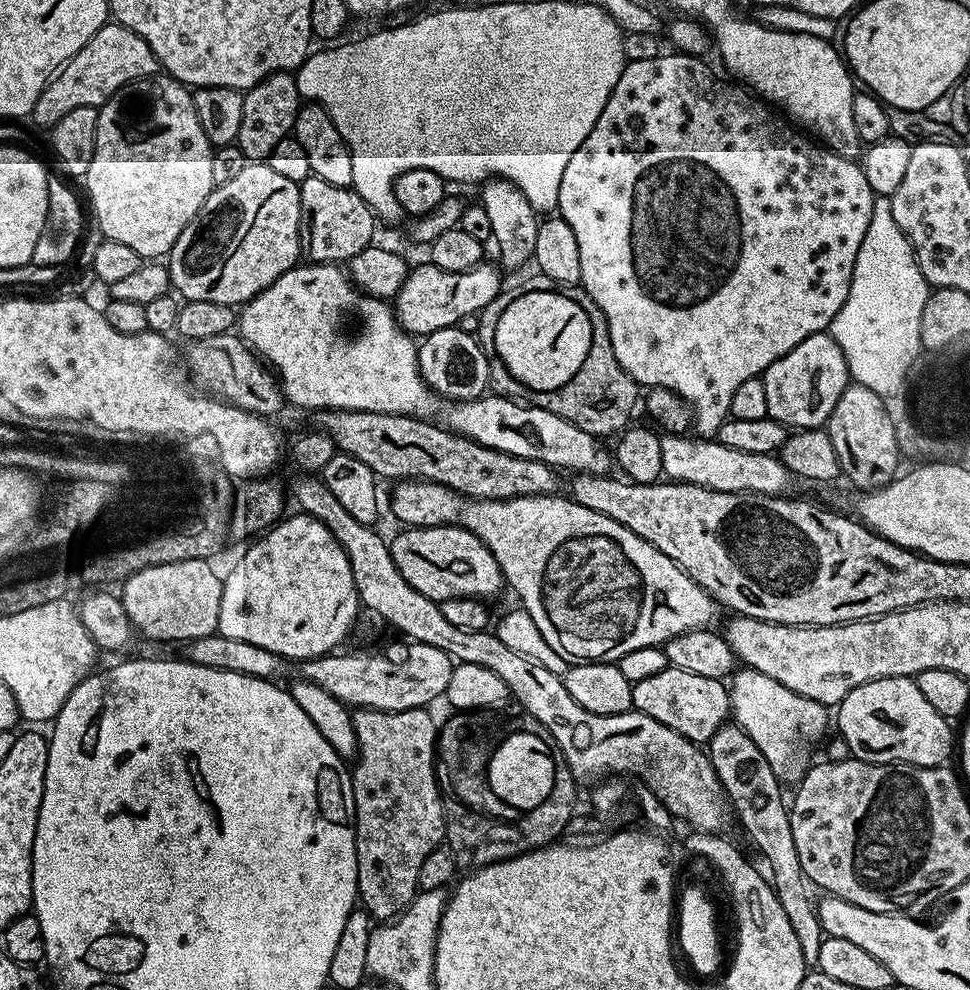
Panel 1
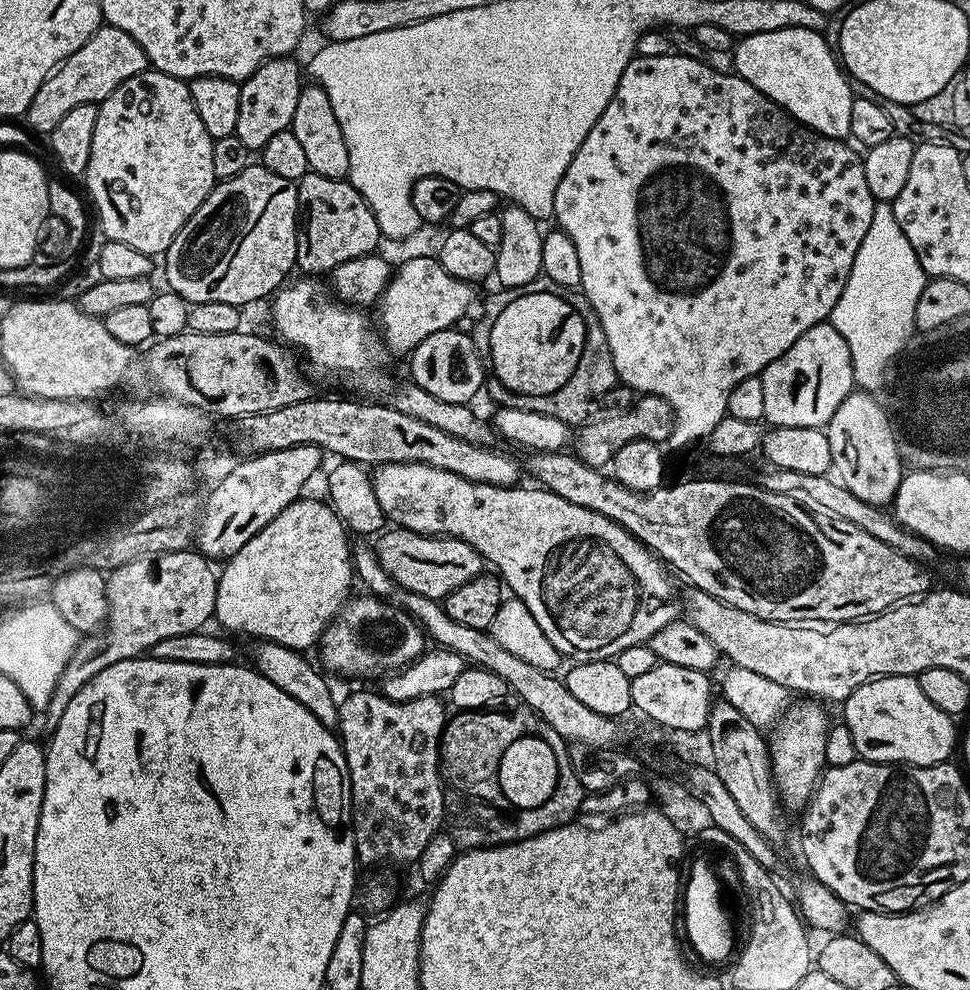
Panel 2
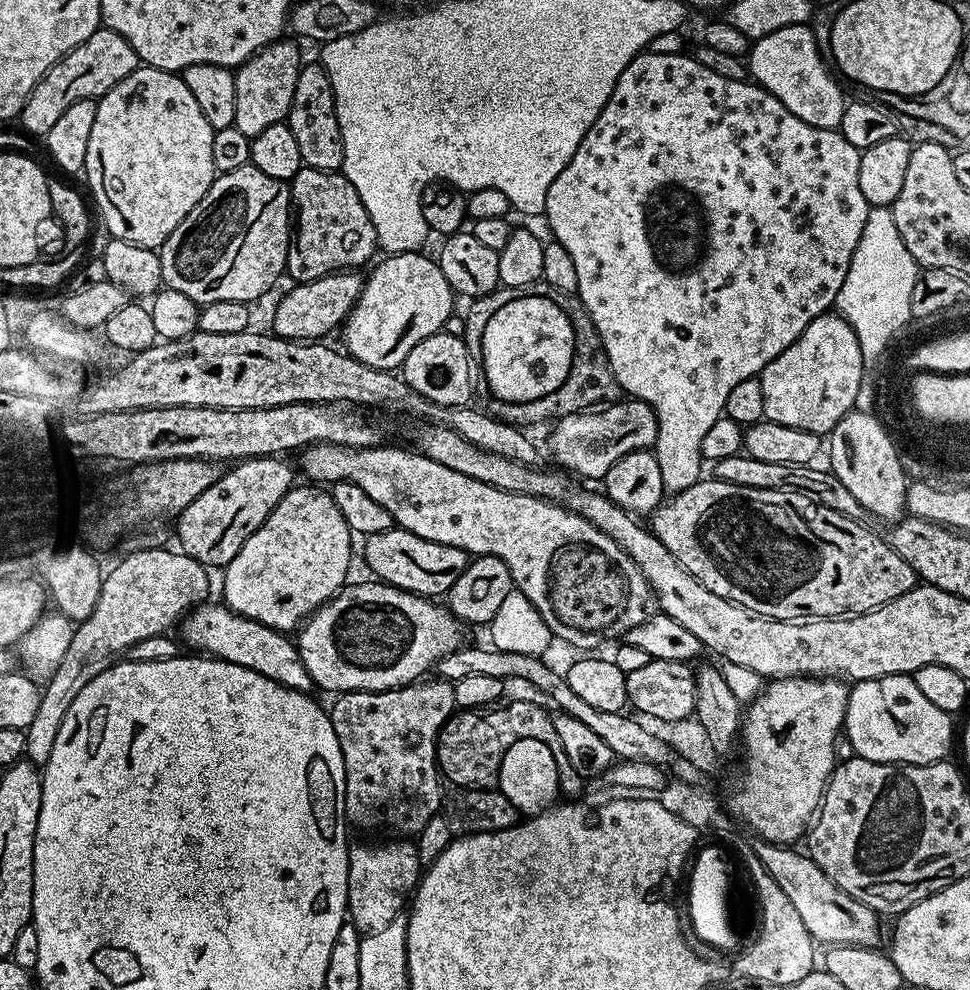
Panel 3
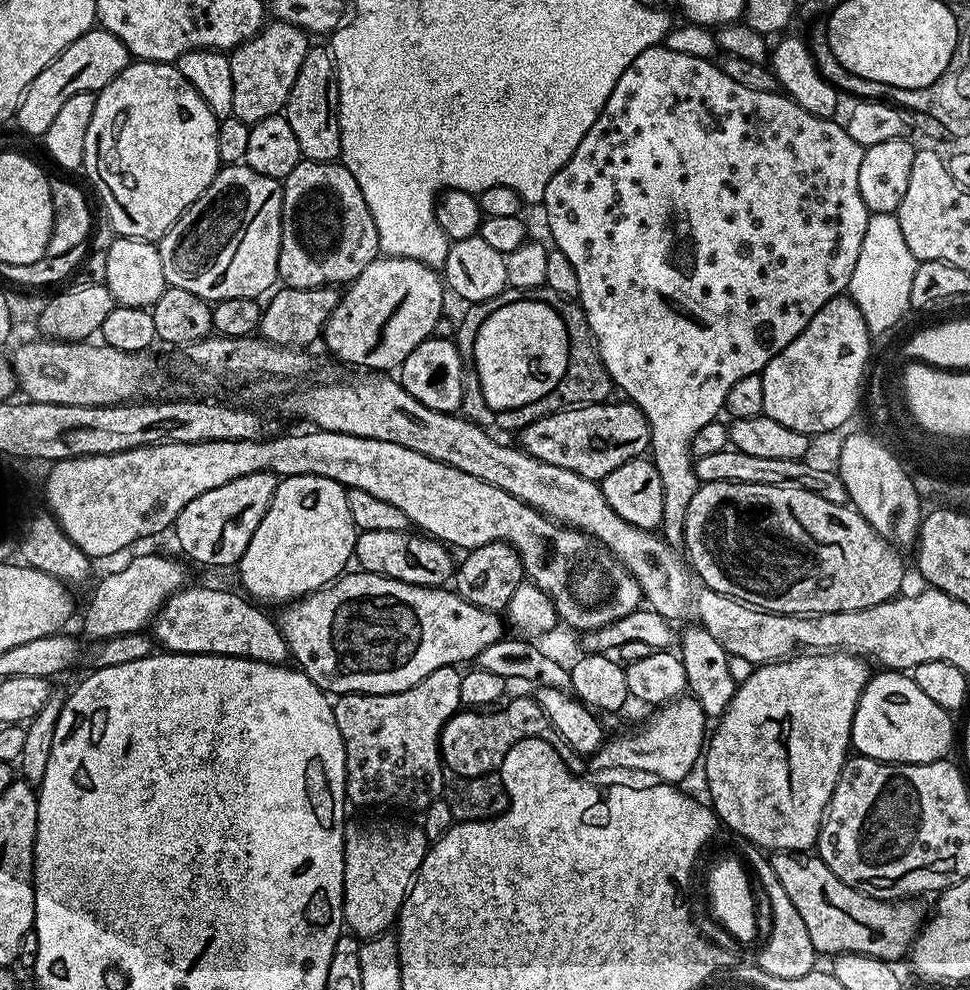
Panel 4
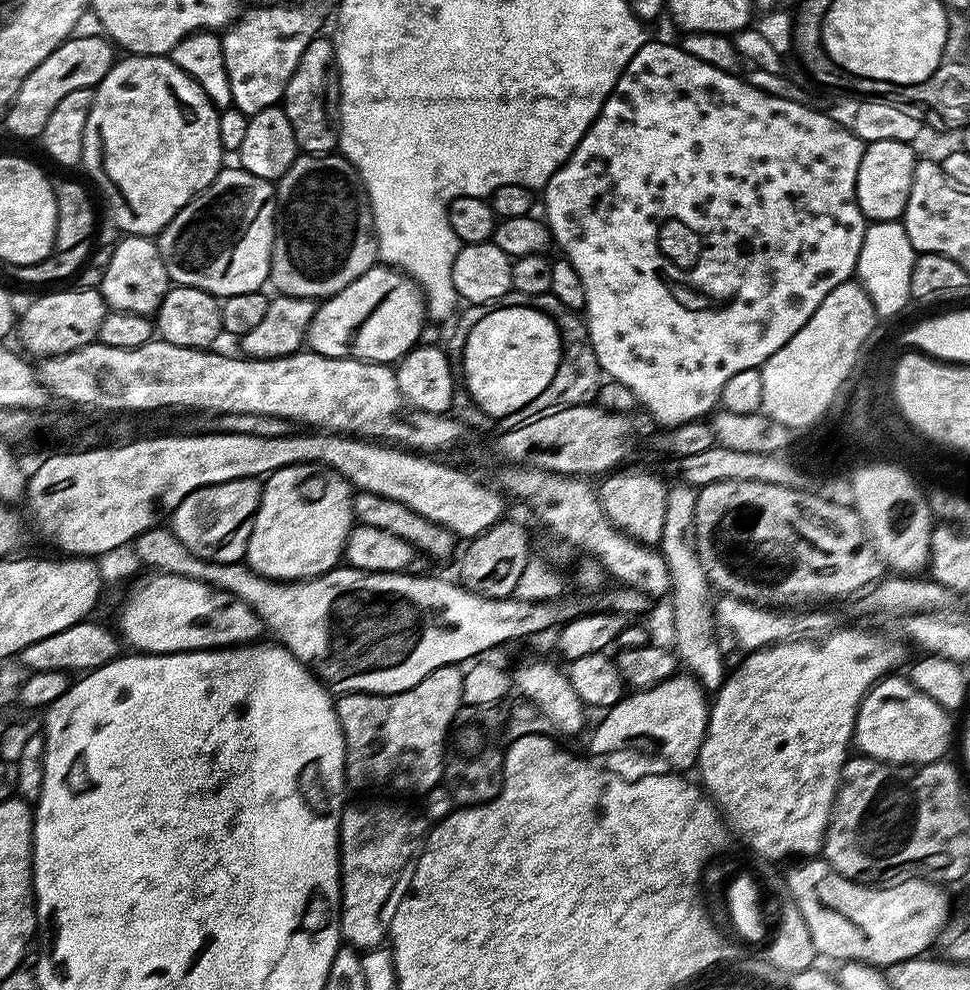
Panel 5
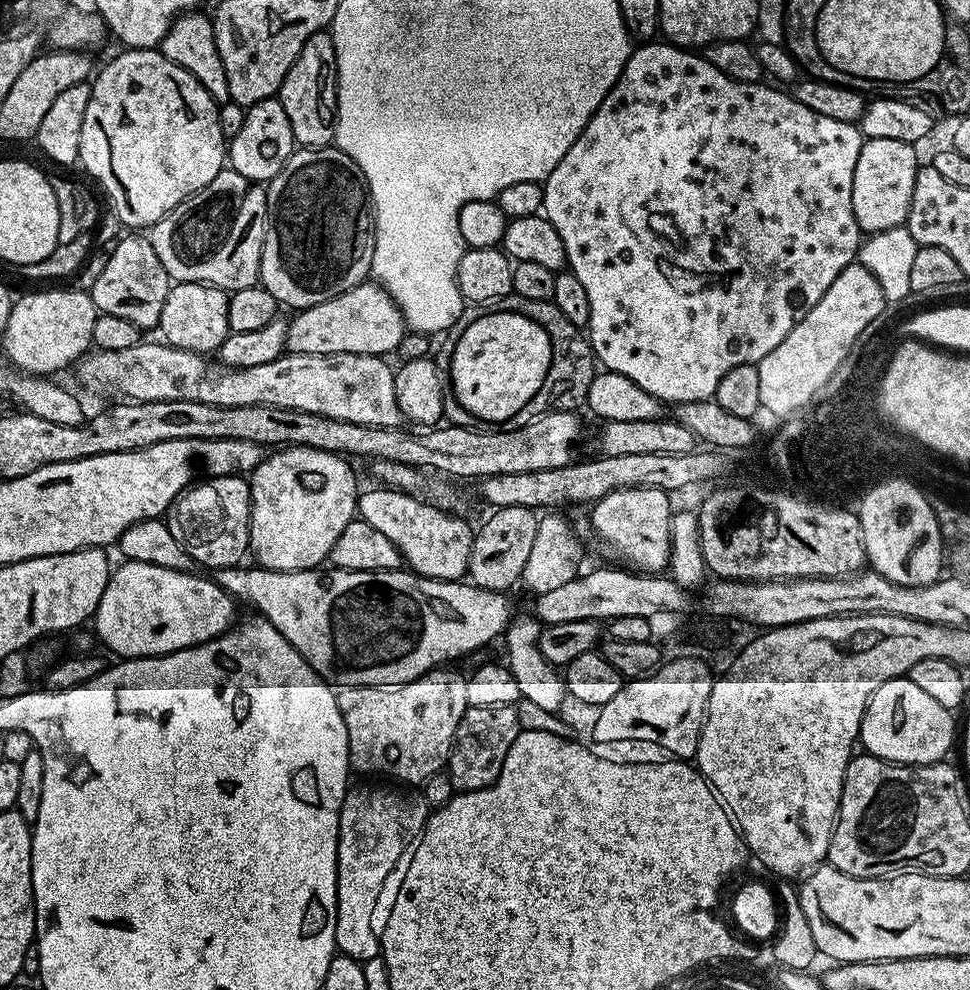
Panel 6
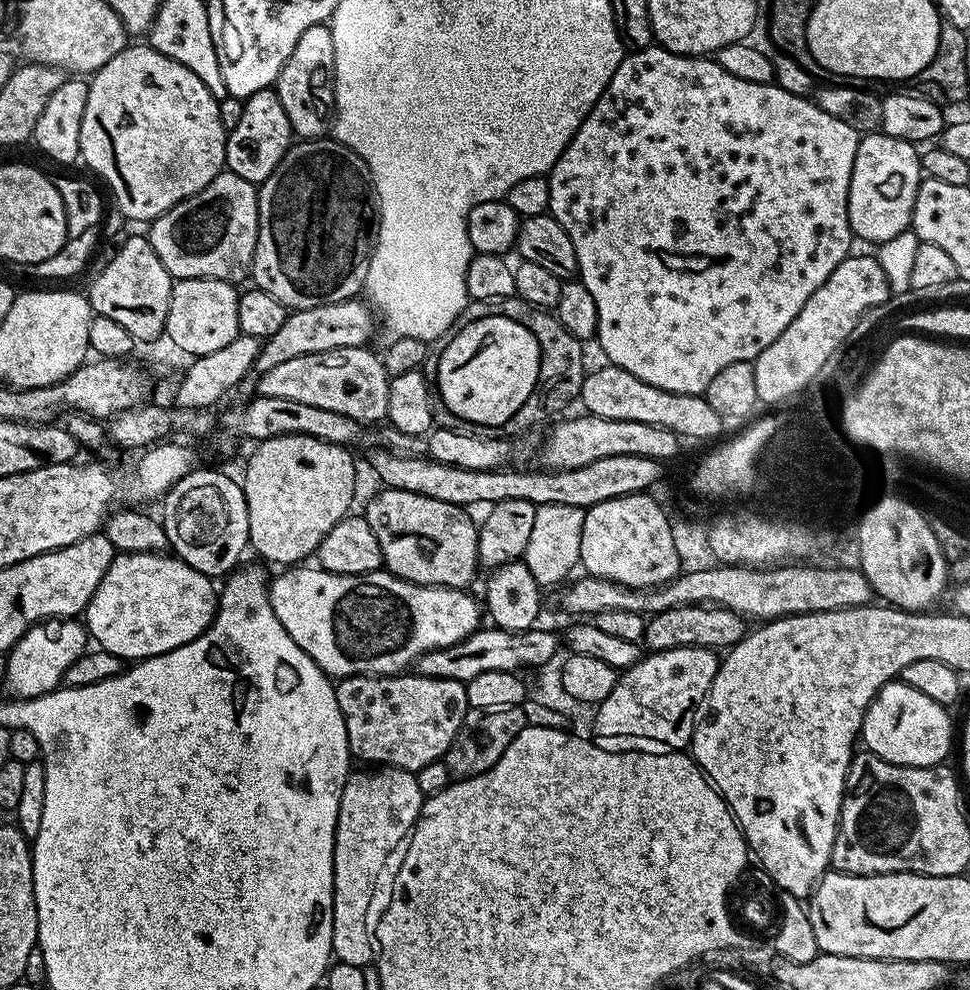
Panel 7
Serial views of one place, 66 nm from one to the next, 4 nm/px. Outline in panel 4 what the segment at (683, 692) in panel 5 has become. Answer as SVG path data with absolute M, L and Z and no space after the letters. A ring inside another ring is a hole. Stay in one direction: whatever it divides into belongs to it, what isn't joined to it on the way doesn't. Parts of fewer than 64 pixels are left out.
M685 694L679 700L672 700L668 704L661 704L655 709L656 712L633 736L616 736L604 742L599 751L596 752L594 760L604 768L625 768L628 772L645 772L657 781L673 786L683 785L683 780L692 772L692 767L699 765L702 760L702 753L706 748L706 728L704 723L706 717L699 702L691 695Z

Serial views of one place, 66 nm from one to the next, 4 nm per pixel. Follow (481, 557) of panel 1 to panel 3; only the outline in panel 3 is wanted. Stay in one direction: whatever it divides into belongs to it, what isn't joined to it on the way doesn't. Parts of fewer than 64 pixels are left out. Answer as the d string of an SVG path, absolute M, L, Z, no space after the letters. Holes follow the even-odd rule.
M395 526L369 531L362 541L364 564L377 581L429 598L440 598L447 594L454 582L462 578L462 570L466 570L470 559L469 553L460 548L418 538L418 534L410 534L410 530Z

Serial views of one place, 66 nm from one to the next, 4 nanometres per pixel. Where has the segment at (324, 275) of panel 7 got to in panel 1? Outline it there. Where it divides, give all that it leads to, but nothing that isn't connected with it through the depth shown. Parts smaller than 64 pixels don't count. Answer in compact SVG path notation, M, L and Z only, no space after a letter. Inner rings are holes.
M310 175L300 185L300 250L313 264L340 264L373 243L378 221L370 205L352 188L330 186Z

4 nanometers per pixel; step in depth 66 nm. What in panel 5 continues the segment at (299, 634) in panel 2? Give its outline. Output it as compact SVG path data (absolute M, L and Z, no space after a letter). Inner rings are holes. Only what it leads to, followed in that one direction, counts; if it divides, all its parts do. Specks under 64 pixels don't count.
M294 464L292 466L282 466L282 470L272 472L263 481L260 489L260 505L256 511L255 518L252 519L252 529L248 539L248 550L246 553L246 563L249 568L253 568L257 574L264 576L267 580L309 580L315 576L320 576L324 572L337 567L341 563L344 554L344 543L351 534L354 527L353 515L354 489L347 480L343 480L333 468L326 468L323 464Z

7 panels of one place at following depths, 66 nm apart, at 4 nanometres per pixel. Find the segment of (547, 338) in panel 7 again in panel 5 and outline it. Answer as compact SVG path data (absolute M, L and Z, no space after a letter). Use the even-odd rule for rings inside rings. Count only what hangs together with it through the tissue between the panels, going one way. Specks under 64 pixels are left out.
M507 292L498 298L495 307L509 308L510 306L522 306L523 308L533 308L539 312L558 315L560 325L560 338L562 341L562 351L560 353L560 365L554 374L554 382L538 394L535 407L540 410L555 410L557 408L569 408L575 404L590 404L599 397L600 385L605 383L604 371L600 369L598 358L592 349L592 343L588 341L588 330L586 320L583 315L569 308L564 308L558 298L554 298L552 292L546 294L522 294L521 292Z

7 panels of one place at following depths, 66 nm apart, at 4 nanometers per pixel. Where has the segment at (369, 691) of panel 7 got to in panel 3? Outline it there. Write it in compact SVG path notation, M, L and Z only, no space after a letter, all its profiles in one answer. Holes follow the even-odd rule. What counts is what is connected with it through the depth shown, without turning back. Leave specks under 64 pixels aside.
M424 678L419 682L406 684L402 688L391 688L385 692L342 692L335 697L336 700L330 707L330 715L332 725L334 726L334 734L338 734L338 746L342 750L342 758L344 759L344 769L346 770L346 802L344 803L344 811L351 823L356 824L360 828L373 828L376 832L396 832L400 838L416 838L426 822L430 818L441 811L442 795L440 796L440 782L442 783L442 775L437 767L436 759L436 741L440 733L440 728L453 716L457 711L456 707L456 689L447 680L439 678Z

